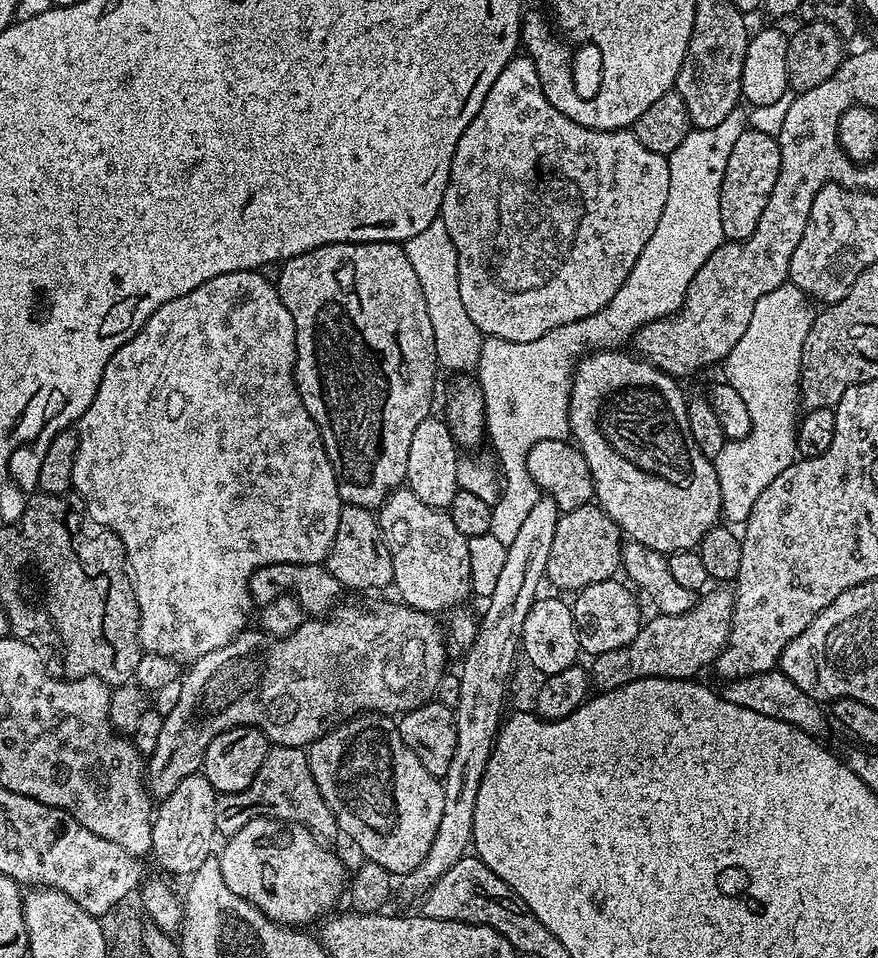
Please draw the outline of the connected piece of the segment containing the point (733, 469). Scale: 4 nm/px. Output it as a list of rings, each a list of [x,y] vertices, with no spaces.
[[[747,436],[742,438],[744,444],[738,444],[735,440],[728,440],[732,448],[725,444],[722,446],[722,454],[718,454],[714,461],[718,486],[722,490],[722,516],[729,525],[743,526],[750,518],[750,510],[754,510],[754,502],[758,502],[758,494],[790,466],[788,460],[784,460],[784,452],[780,452],[780,444],[768,444],[764,436]]]

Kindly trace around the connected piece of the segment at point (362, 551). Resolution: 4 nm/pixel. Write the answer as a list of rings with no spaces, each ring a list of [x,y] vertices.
[[[344,504],[338,518],[338,534],[328,551],[328,573],[340,584],[341,589],[353,588],[356,592],[372,592],[375,588],[389,587],[394,574],[394,562],[384,541],[377,513],[371,508]]]

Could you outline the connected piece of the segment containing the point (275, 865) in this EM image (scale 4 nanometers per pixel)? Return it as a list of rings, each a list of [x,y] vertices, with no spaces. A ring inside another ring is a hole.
[[[255,816],[250,822],[246,822],[246,826],[242,826],[242,830],[227,837],[223,843],[224,849],[218,852],[218,859],[222,878],[226,878],[226,886],[230,886],[230,890],[238,894],[238,898],[246,898],[246,902],[266,914],[266,918],[270,918],[275,924],[315,925],[335,909],[332,907],[339,902],[340,895],[345,895],[346,874],[344,878],[343,862],[312,831],[300,824],[289,824],[287,820],[275,820],[269,816]]]

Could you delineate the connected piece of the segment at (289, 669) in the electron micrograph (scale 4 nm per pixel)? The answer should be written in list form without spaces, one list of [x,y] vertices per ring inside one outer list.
[[[282,594],[274,602],[263,605],[259,609],[260,624],[272,636],[267,636],[264,632],[252,632],[253,630],[239,632],[226,646],[222,646],[218,650],[210,650],[210,654],[191,661],[189,668],[192,669],[189,672],[187,669],[183,673],[181,677],[180,697],[170,714],[164,718],[158,743],[146,762],[145,781],[149,793],[156,798],[169,796],[182,778],[193,775],[201,767],[204,755],[206,754],[206,746],[210,746],[212,739],[231,728],[237,728],[238,726],[259,728],[273,745],[282,748],[307,749],[309,744],[314,743],[318,737],[324,735],[329,726],[335,725],[345,718],[351,718],[365,712],[378,712],[386,716],[395,717],[397,714],[409,712],[418,706],[429,703],[437,695],[439,680],[446,673],[444,659],[447,658],[449,649],[446,647],[445,629],[442,627],[441,621],[440,624],[436,621],[439,619],[433,613],[414,610],[403,602],[395,603],[376,604],[373,608],[359,608],[356,604],[341,603],[339,606],[332,608],[330,614],[325,615],[323,618],[308,619],[306,619],[304,609],[296,601],[295,596],[291,594]]]

